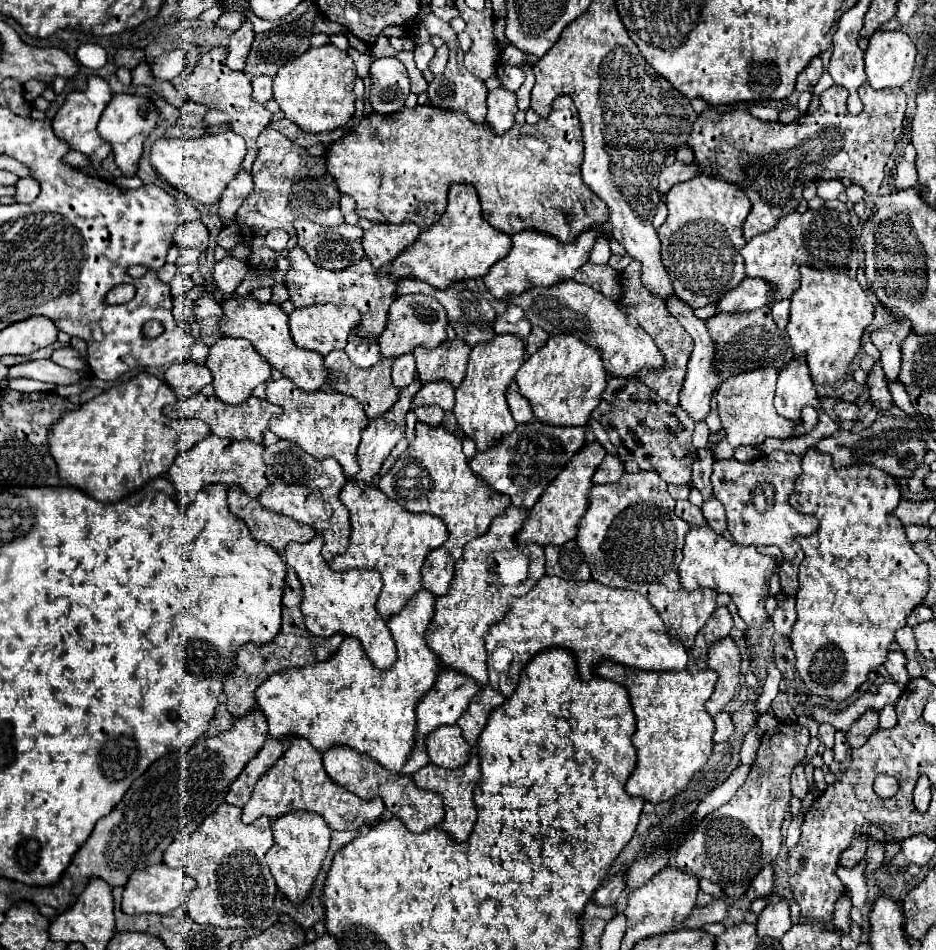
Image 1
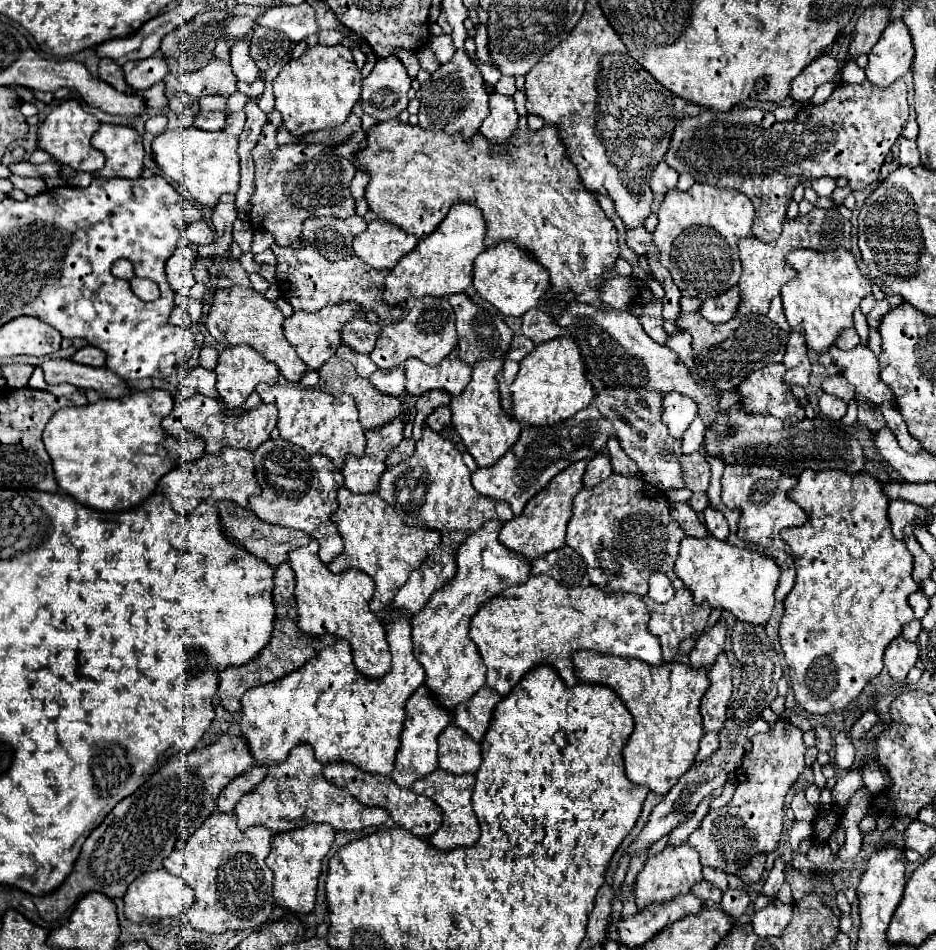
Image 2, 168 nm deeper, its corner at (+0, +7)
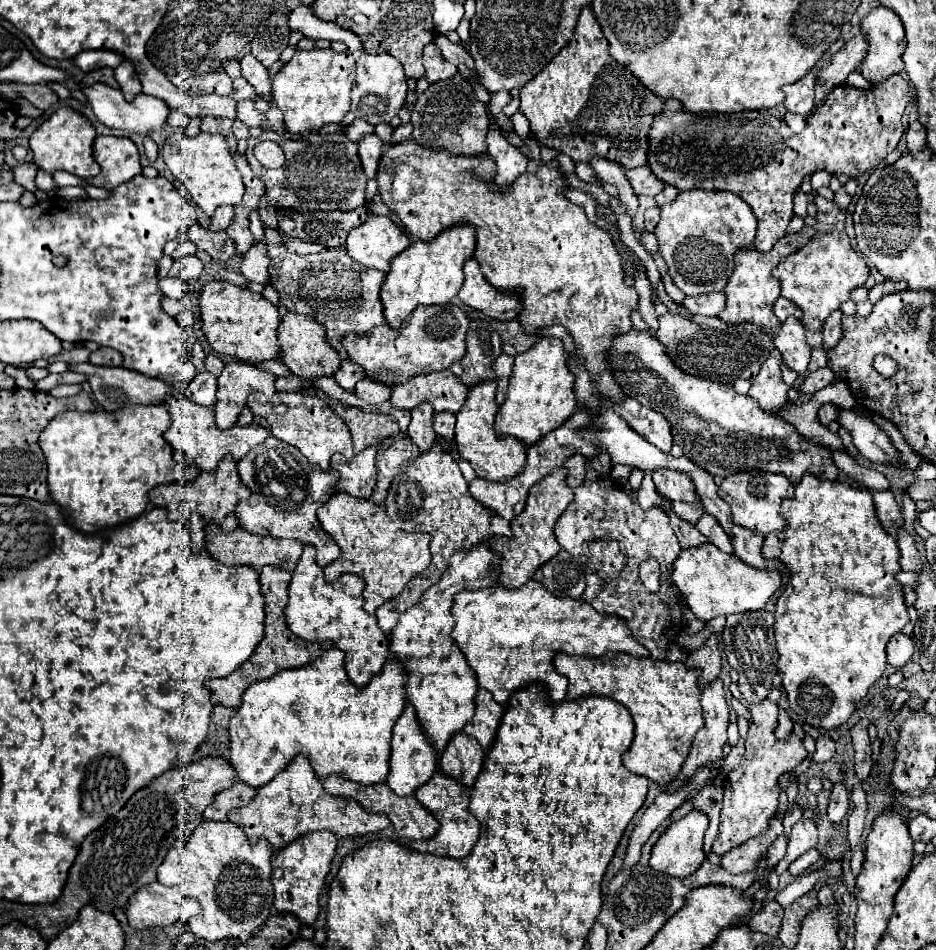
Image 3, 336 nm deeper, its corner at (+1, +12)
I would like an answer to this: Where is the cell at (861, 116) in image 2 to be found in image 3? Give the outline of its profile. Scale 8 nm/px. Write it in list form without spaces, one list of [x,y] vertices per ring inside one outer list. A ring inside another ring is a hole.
[[[899,74],[869,90],[847,84],[837,86],[807,118],[801,134],[791,132],[783,120],[765,112],[693,114],[667,110],[655,118],[647,134],[647,166],[661,182],[675,186],[679,192],[701,188],[729,190],[741,196],[759,222],[755,248],[769,252],[785,236],[793,218],[793,196],[803,178],[819,170],[815,160],[821,160],[823,170],[831,174],[843,172],[849,178],[857,178],[879,166],[897,148],[905,132],[903,114],[913,100],[911,94],[911,84]]]

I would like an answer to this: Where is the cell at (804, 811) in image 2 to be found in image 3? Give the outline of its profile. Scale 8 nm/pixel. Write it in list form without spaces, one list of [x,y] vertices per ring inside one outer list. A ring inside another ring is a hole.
[[[801,818],[801,820],[793,826],[793,830],[791,830],[791,834],[789,834],[787,854],[785,854],[785,858],[777,864],[777,868],[775,868],[777,874],[787,872],[787,868],[789,868],[789,864],[791,864],[793,860],[797,860],[801,854],[805,854],[807,850],[811,850],[811,848],[815,848],[815,846],[817,846],[817,826],[815,826],[813,820]]]

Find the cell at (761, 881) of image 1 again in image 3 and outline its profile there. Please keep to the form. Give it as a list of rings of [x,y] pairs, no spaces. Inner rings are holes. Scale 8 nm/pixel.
[[[775,814],[771,818],[767,832],[763,832],[763,836],[755,836],[755,838],[743,842],[739,848],[731,848],[731,852],[725,852],[721,856],[721,866],[731,874],[743,874],[743,872],[755,870],[757,862],[765,856],[769,844],[781,834],[783,834],[781,816]]]

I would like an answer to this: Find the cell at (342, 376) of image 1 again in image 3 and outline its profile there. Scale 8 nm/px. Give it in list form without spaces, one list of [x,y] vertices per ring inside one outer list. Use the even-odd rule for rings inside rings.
[[[331,400],[333,412],[345,420],[351,438],[353,438],[353,450],[361,452],[363,448],[377,446],[381,444],[387,436],[399,432],[399,424],[387,416],[387,414],[377,414],[377,412],[363,412],[357,408],[343,406],[337,400]]]

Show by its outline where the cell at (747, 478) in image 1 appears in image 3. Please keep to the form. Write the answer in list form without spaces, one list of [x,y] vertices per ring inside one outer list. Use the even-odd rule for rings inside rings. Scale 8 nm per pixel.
[[[741,472],[727,476],[723,484],[719,486],[719,496],[729,504],[733,522],[757,530],[764,536],[771,532],[783,531],[787,524],[783,518],[779,518],[779,508],[781,502],[793,496],[793,484],[789,482],[787,476],[781,474],[767,474],[767,472]]]

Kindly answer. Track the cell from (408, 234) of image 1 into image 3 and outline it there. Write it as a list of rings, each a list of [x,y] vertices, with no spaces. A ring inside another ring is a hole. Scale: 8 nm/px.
[[[369,214],[361,226],[349,232],[345,248],[349,256],[365,268],[387,272],[391,258],[403,252],[409,244],[407,234],[393,220]]]

